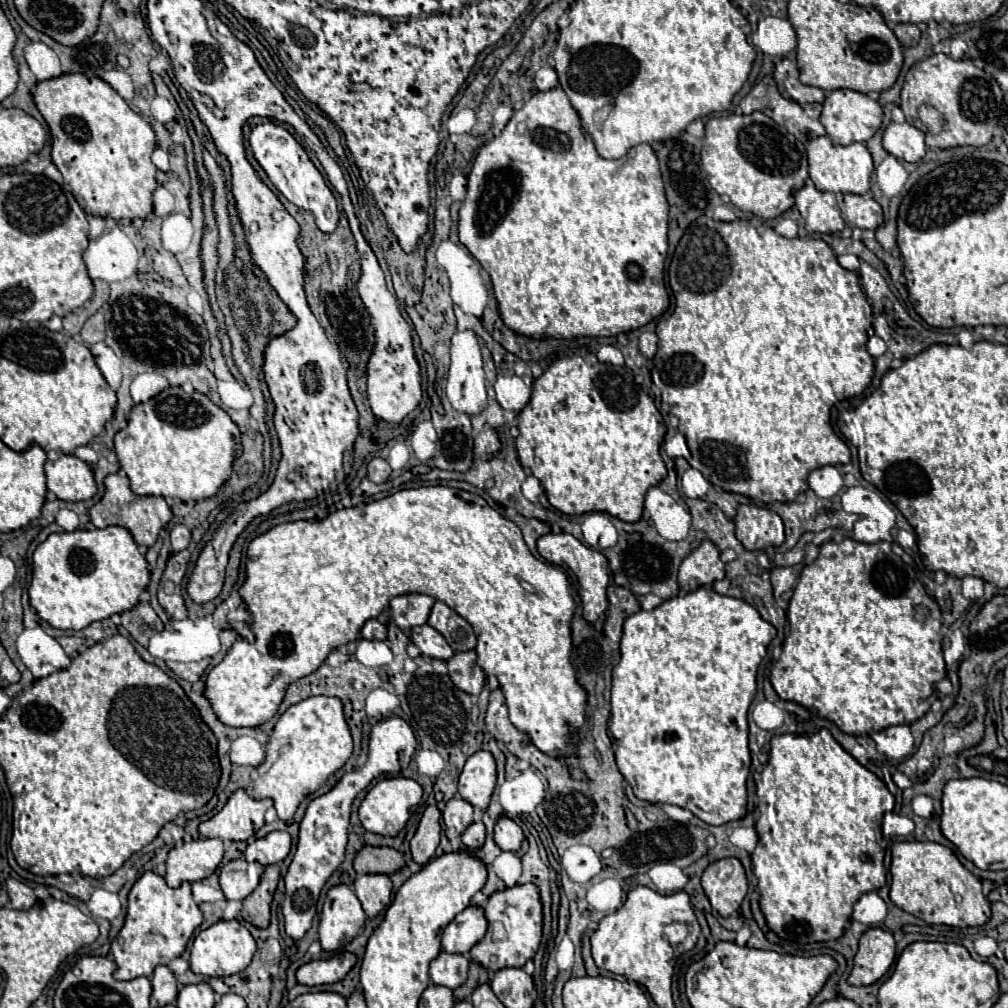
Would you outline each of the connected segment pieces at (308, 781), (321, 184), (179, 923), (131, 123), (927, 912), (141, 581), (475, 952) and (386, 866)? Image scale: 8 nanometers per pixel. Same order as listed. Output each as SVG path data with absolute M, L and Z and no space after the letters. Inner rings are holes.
M324 695L308 697L300 703L290 705L284 711L284 715L278 719L278 723L274 725L272 737L266 743L266 759L256 769L256 777L254 777L254 785L252 785L252 797L254 799L272 797L274 807L278 811L278 817L280 819L292 819L300 801L306 795L314 793L336 769L340 769L348 761L350 755L352 755L352 735L350 735L350 729L346 725L346 719L344 719L340 699L324 697Z
M266 122L254 127L250 134L250 147L260 163L260 167L266 171L268 179L274 183L274 187L296 207L310 211L316 217L317 227L324 233L332 233L336 229L340 212L332 191L328 189L322 173L314 167L302 145L288 133L281 125L274 122Z
M146 871L128 893L128 909L126 921L112 941L112 955L118 965L114 971L114 979L134 979L134 977L150 977L156 965L166 965L170 959L178 957L194 929L202 923L202 911L192 899L190 883L182 883L180 887L168 887L164 877L154 871Z
M64 73L40 81L32 99L52 135L52 163L64 181L86 201L86 211L110 215L116 221L144 219L152 213L156 167L150 161L156 149L152 127L100 77Z
M902 841L892 845L892 865L890 865L892 885L890 885L890 899L896 907L920 917L932 925L950 925L950 927L978 927L990 921L990 901L982 893L982 883L976 879L954 855L952 849L932 843L932 841Z
M124 527L50 533L48 539L36 547L32 561L30 605L42 621L56 629L78 631L94 621L132 609L150 581L148 563Z
M524 883L496 891L490 895L484 911L488 919L488 933L470 949L472 959L492 971L498 971L502 967L524 967L524 963L536 955L542 939L542 901L538 887L534 883ZM494 921L500 921L506 929L506 937L502 941L492 939Z
M364 845L354 857L356 873L394 873L404 865L402 855L392 847L374 847Z

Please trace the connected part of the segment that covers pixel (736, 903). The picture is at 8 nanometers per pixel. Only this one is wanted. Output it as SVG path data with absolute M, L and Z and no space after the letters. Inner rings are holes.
M736 857L710 863L702 873L702 887L708 901L722 917L736 913L748 891L742 863Z

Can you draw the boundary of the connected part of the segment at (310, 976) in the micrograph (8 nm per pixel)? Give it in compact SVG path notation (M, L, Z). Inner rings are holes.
M340 951L332 955L330 959L314 959L298 967L296 979L302 985L324 985L324 983L336 983L346 977L346 973L356 963L356 955L348 951Z

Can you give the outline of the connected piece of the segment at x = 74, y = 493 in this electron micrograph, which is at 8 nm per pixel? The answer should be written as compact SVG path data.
M60 455L54 461L46 461L46 485L48 491L52 491L58 499L62 501L84 501L94 497L96 493L96 483L90 465L80 461L76 455Z

